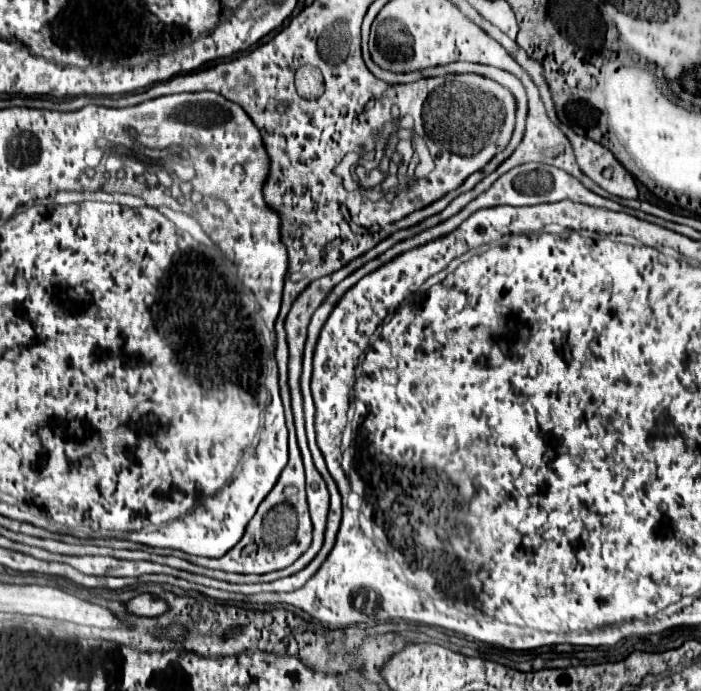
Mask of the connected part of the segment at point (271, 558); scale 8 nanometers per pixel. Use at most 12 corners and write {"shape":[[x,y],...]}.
{"shape":[[303,461],[289,463],[243,539],[223,559],[187,561],[269,573],[311,545]]}

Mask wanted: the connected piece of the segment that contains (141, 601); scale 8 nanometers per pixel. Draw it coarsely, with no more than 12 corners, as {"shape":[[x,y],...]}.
{"shape":[[143,593],[127,601],[133,615],[157,617],[169,609],[167,601]]}

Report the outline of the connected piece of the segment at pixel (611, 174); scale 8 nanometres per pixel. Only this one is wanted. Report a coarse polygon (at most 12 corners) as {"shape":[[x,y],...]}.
{"shape":[[563,131],[581,171],[611,195],[637,199],[633,175],[607,147]]}

